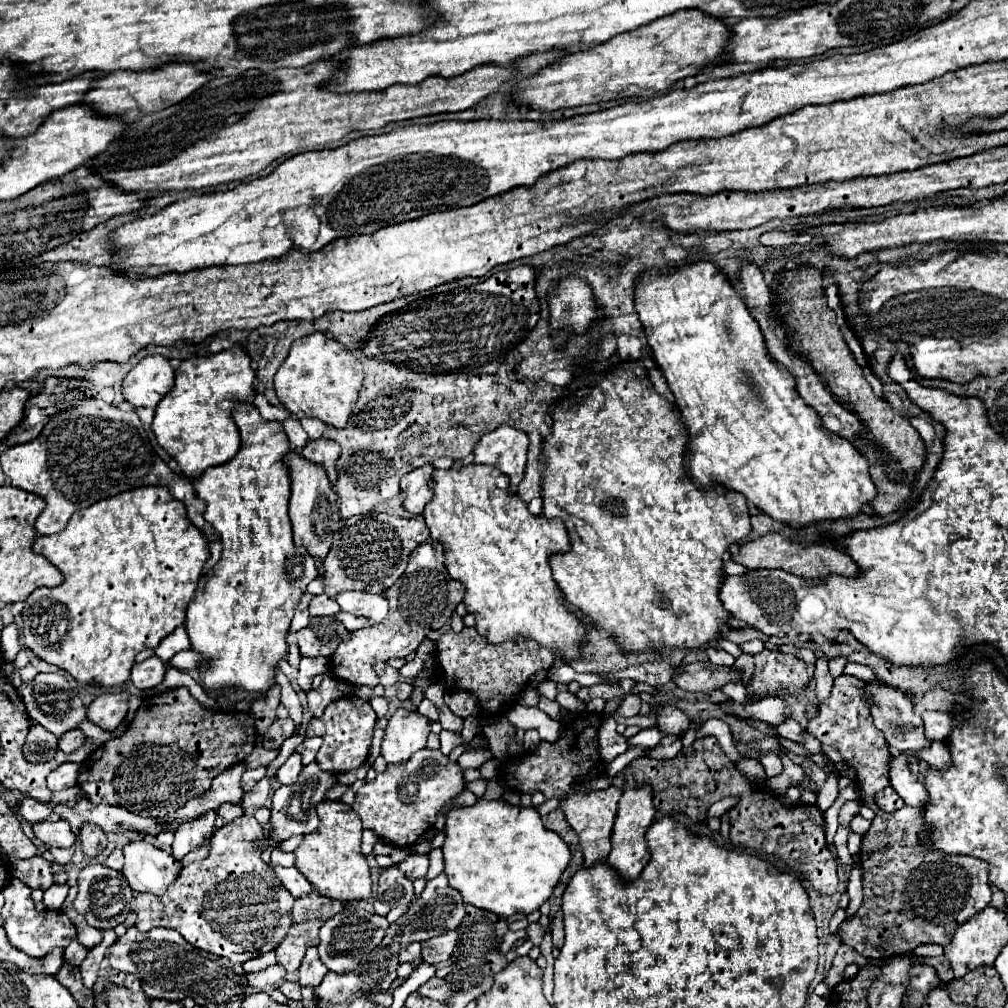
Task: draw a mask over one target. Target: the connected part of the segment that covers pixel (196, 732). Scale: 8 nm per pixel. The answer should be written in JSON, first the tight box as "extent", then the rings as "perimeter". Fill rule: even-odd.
{"extent":[80,688,256,818],"perimeter":[[[186,688],[162,694],[144,698],[124,736],[108,740],[90,754],[92,760],[88,756],[82,762],[80,788],[92,804],[114,804],[140,816],[162,818],[182,808],[190,798],[208,792],[218,774],[244,762],[254,750],[256,728],[252,714],[200,708],[200,702]],[[162,694],[166,694],[166,710],[160,704]]]}

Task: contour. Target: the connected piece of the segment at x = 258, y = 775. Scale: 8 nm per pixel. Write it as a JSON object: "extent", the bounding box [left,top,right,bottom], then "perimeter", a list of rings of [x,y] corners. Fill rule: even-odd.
{"extent":[242,766,266,792],"perimeter":[[[264,766],[254,768],[254,770],[246,770],[244,776],[242,776],[242,788],[244,788],[244,792],[250,792],[258,784],[258,780],[264,778],[264,772],[266,772]]]}

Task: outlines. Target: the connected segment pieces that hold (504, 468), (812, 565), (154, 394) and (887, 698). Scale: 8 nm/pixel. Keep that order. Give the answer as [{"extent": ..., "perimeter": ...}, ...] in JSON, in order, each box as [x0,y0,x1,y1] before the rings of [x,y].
[{"extent":[472,426,528,492],"perimeter":[[[498,426],[494,432],[484,434],[472,450],[474,464],[496,466],[510,478],[510,492],[516,492],[518,484],[524,478],[526,452],[528,436],[512,426]]]},{"extent":[732,534,860,578],"perimeter":[[[766,534],[762,538],[746,542],[746,544],[738,546],[738,556],[736,556],[736,550],[734,550],[732,558],[738,564],[746,566],[748,570],[764,570],[764,568],[766,570],[774,570],[774,568],[782,568],[782,570],[786,570],[790,574],[800,576],[800,578],[824,578],[828,574],[840,574],[840,576],[848,576],[848,578],[860,576],[858,564],[846,552],[840,552],[838,548],[822,546],[822,544],[812,544],[812,546],[794,544],[794,542],[788,542],[780,534]]]},{"extent":[122,356,174,408],"perimeter":[[[146,356],[142,358],[122,382],[124,398],[134,406],[150,406],[154,408],[166,392],[174,386],[174,368],[170,362],[160,356]]]},{"extent":[866,684,932,750],"perimeter":[[[866,684],[866,696],[872,698],[870,712],[872,712],[874,724],[878,726],[878,730],[882,730],[882,734],[886,736],[886,742],[890,746],[894,746],[898,750],[924,750],[932,744],[932,740],[926,740],[924,722],[914,712],[914,706],[908,696],[892,690],[890,686],[880,686],[880,684]]]}]

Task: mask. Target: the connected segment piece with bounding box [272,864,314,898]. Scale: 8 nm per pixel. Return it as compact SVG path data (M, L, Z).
M272 864L272 868L274 868L276 876L280 878L282 886L288 888L288 892L292 892L294 898L306 896L306 892L312 892L314 890L310 886L310 882L298 872L298 868L282 868L282 866L274 866L274 864Z

